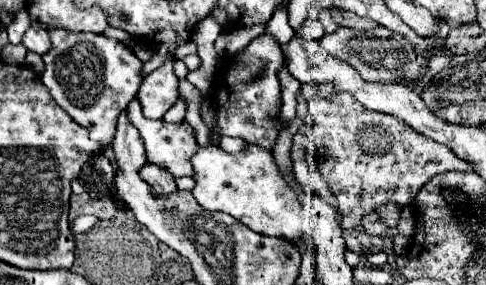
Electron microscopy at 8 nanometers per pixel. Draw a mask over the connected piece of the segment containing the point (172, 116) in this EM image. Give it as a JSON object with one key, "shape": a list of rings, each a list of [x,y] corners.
{"shape":[[[182,98],[164,114],[164,122],[172,122],[172,124],[180,124],[184,120],[184,114],[186,114],[186,106],[182,102]]]}

